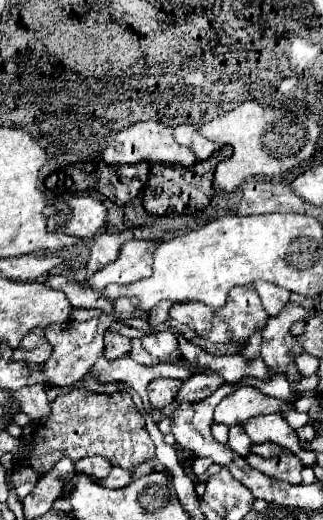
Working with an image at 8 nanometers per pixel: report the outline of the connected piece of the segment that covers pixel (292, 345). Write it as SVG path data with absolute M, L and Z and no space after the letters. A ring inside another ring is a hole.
M286 304L284 312L280 312L274 318L268 318L266 328L262 332L262 358L266 362L266 368L270 372L270 378L284 374L290 382L290 390L298 394L296 382L302 378L300 370L296 368L294 358L302 354L300 342L296 342L294 336L288 336L288 330L294 322L298 322L306 314L306 308L300 304Z

